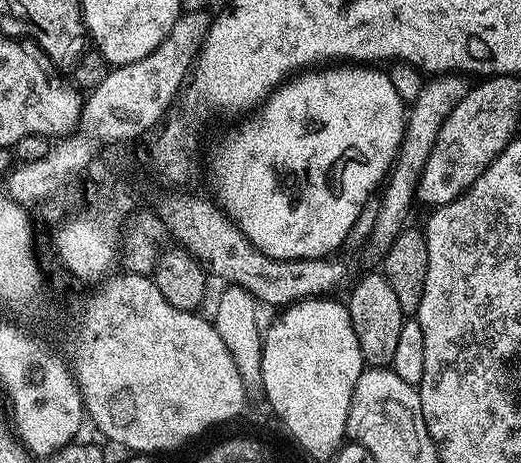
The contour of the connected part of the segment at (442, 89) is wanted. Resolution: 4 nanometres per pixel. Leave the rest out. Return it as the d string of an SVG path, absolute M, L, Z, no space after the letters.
M442 74L428 79L419 94L407 110L405 120L405 134L401 137L401 148L397 153L395 165L384 183L383 191L380 193L381 207L377 223L373 229L376 241L382 242L382 247L388 248L393 243L397 235L406 229L405 217L409 214L409 208L415 202L415 187L421 175L421 169L427 162L427 156L431 148L435 146L435 140L439 136L439 128L447 116L451 116L451 108L463 100L467 82L464 77L455 74Z

